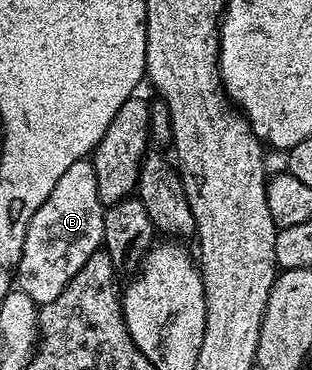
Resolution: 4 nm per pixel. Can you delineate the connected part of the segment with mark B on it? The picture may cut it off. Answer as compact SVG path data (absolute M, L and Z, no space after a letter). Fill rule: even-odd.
M83 159L72 163L60 183L52 187L52 195L40 203L40 211L32 215L28 231L24 235L24 251L16 270L16 285L21 293L34 300L41 307L52 303L68 283L88 263L92 254L103 248L104 206L96 191L96 171L94 162Z

